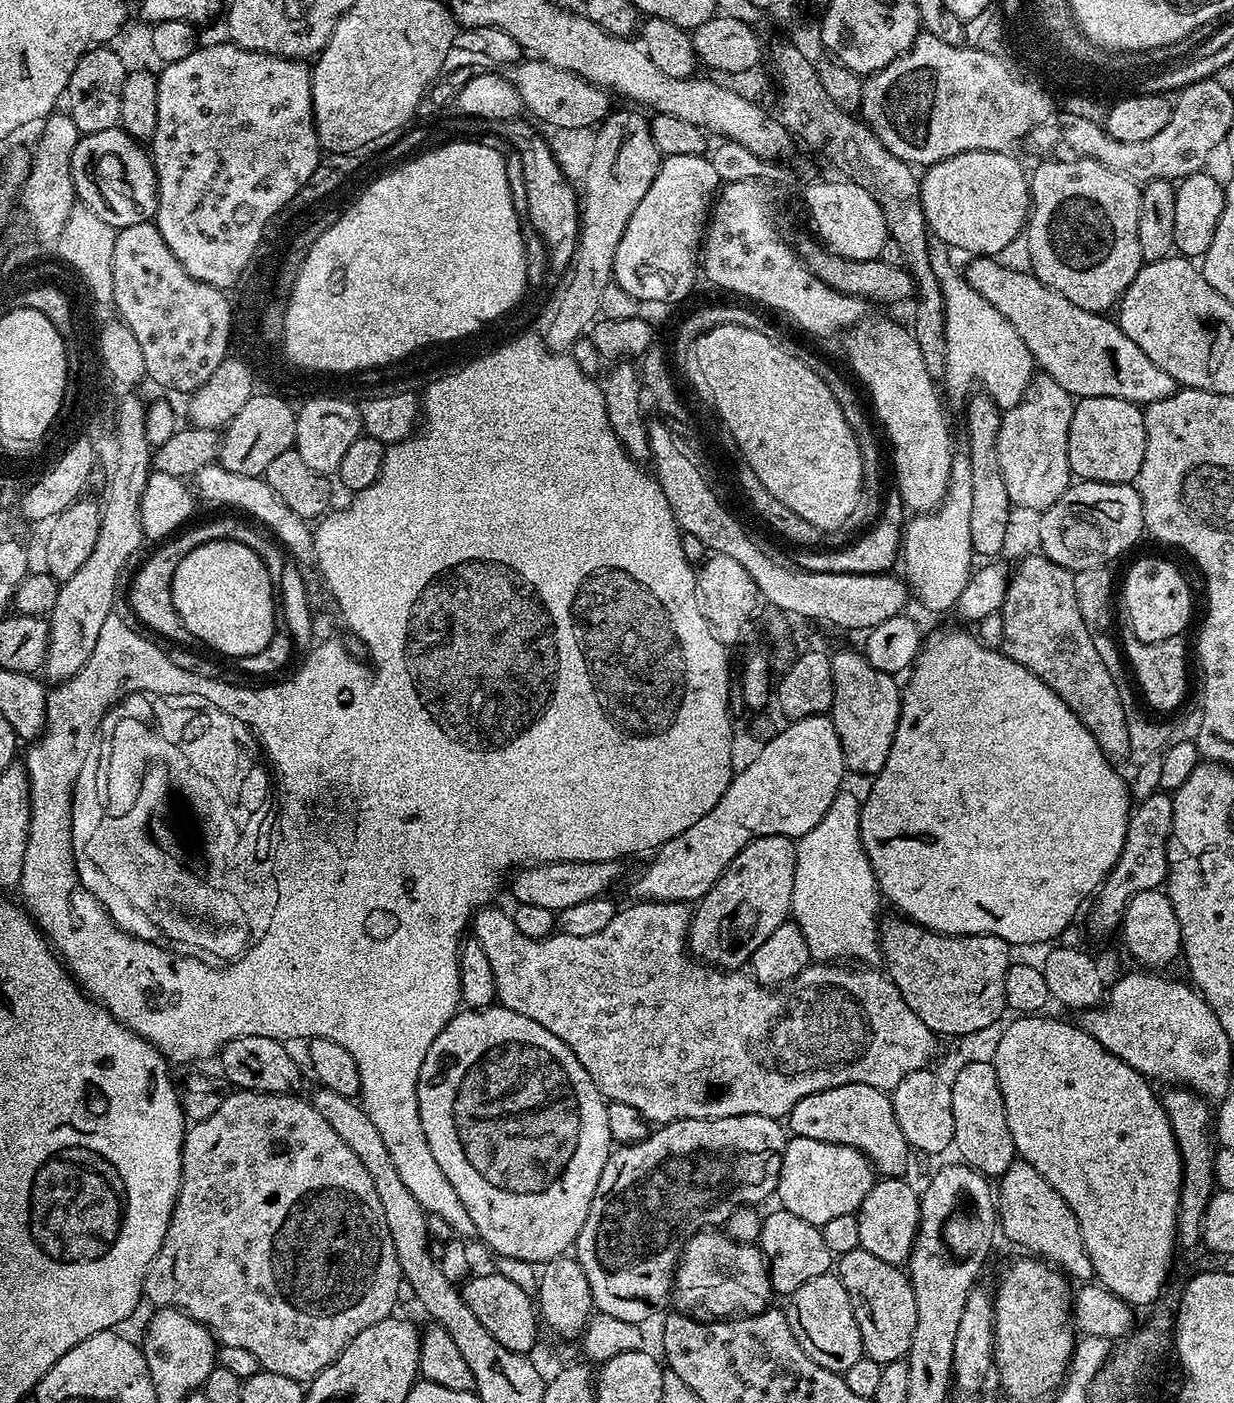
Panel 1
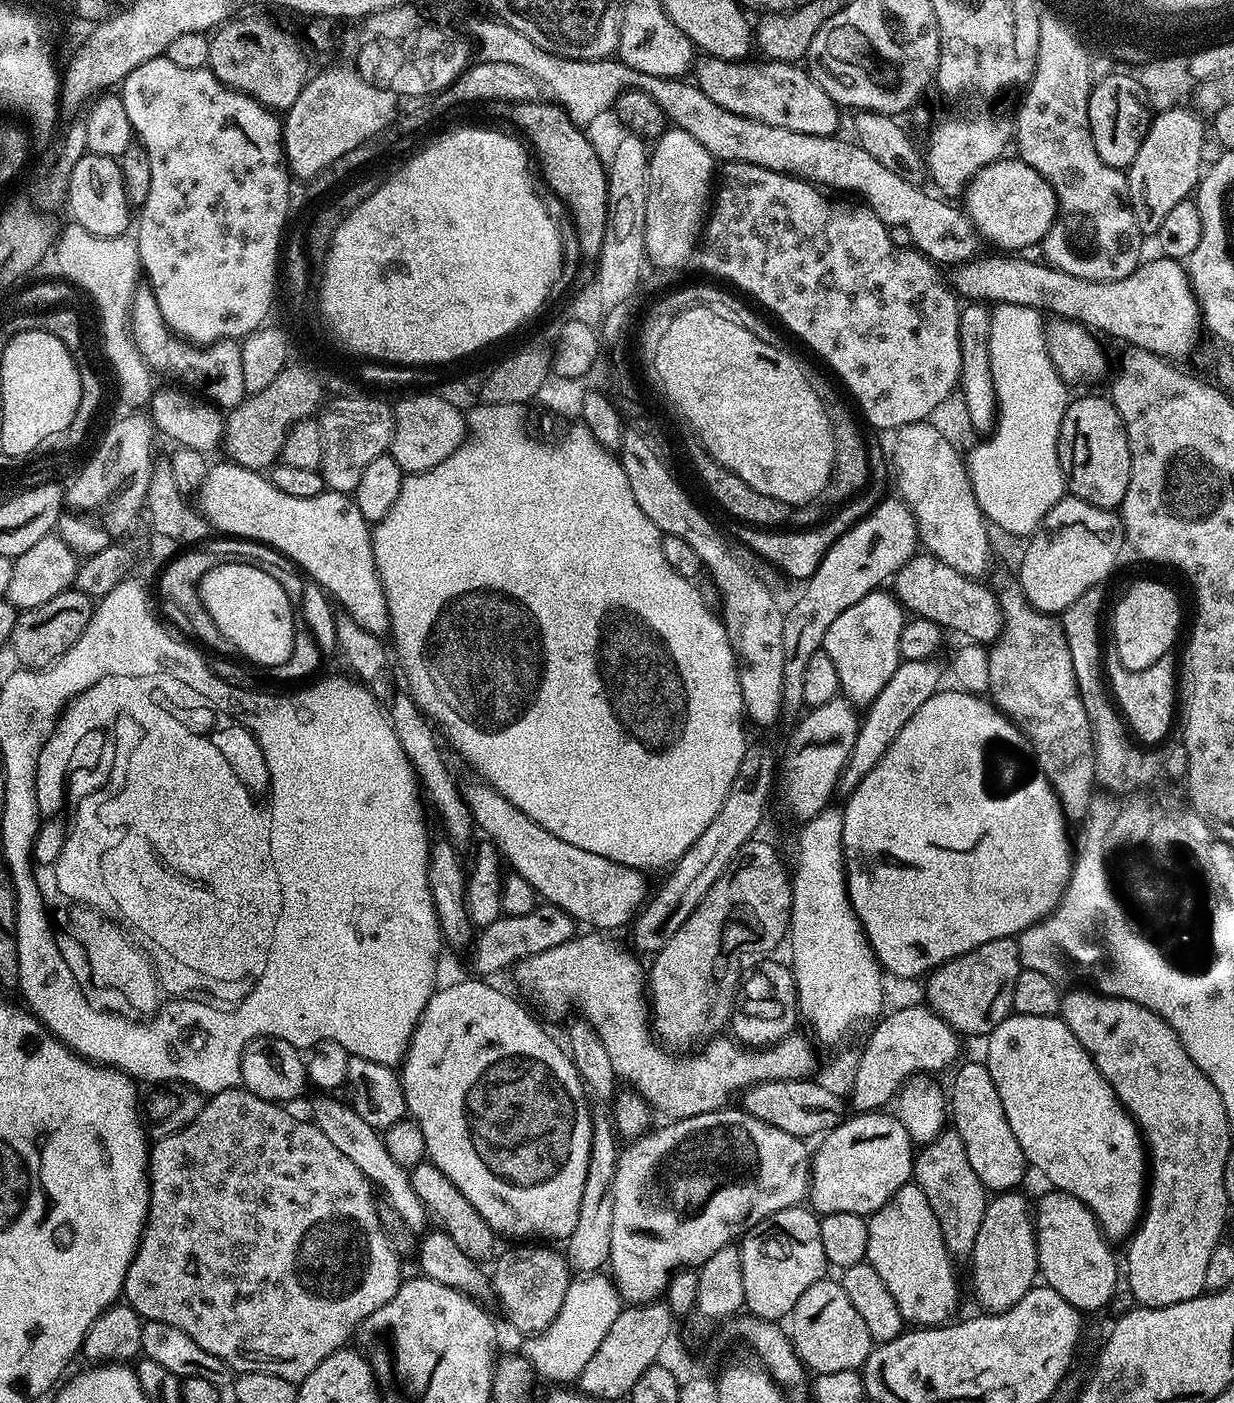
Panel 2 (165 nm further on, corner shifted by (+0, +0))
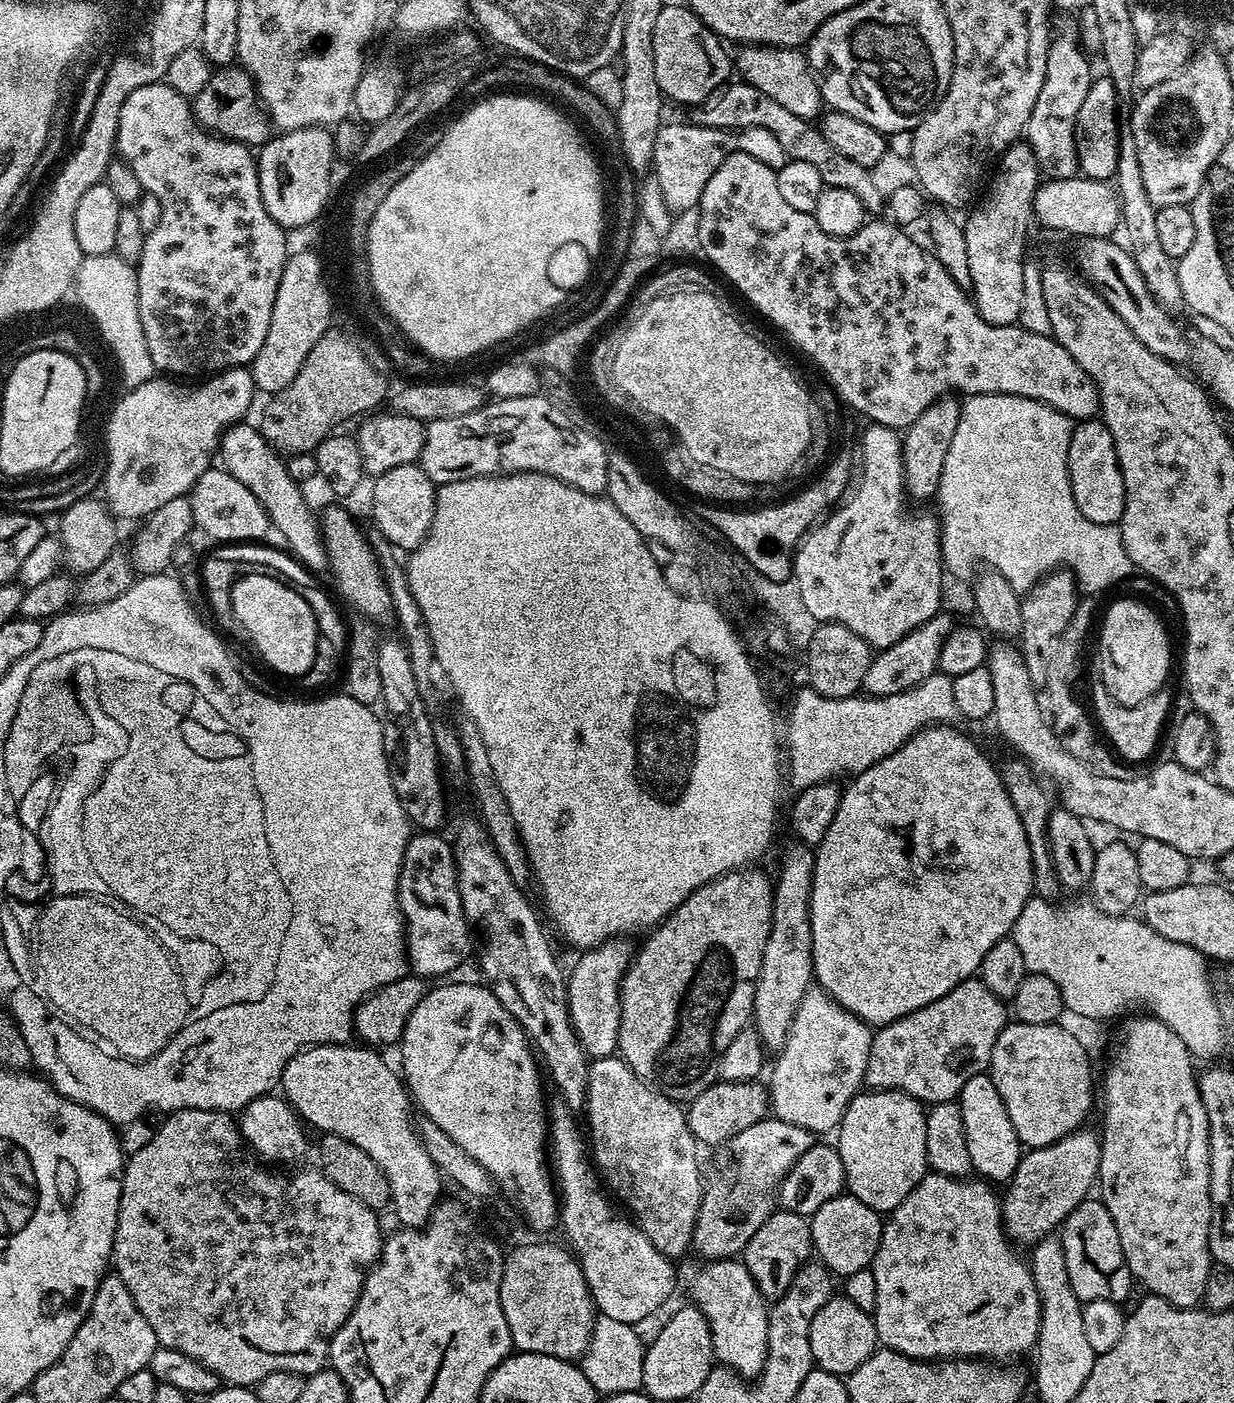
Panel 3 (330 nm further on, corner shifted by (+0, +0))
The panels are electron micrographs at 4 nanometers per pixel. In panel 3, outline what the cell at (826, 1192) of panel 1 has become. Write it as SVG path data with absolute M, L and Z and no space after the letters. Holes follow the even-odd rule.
M861 1090L848 1103L838 1125L840 1137L834 1140L834 1147L842 1158L847 1191L858 1198L858 1202L866 1202L866 1206L870 1206L875 1212L887 1214L900 1205L902 1198L906 1198L906 1194L910 1194L914 1186L918 1186L918 1182L929 1171L925 1113L925 1105L905 1092Z

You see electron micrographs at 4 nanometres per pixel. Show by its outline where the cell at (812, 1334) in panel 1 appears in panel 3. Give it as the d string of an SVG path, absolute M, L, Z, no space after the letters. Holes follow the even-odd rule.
M843 1294L833 1295L810 1322L812 1363L835 1376L847 1377L849 1372L862 1366L862 1362L866 1362L866 1358L870 1358L877 1347L876 1323L872 1321L871 1315L858 1310L858 1306L854 1306L854 1302L847 1300Z

